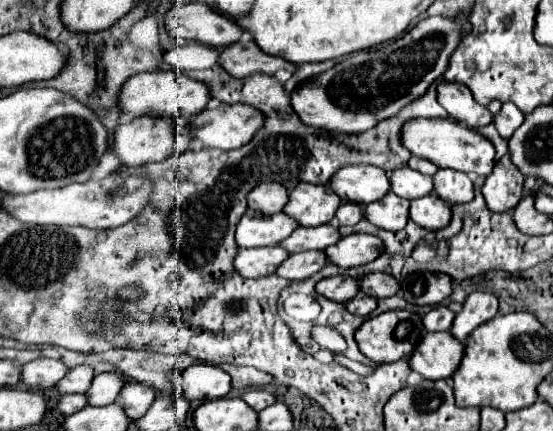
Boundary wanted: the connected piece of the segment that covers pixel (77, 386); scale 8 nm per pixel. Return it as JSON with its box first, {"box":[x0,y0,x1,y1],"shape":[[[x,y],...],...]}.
{"box":[57,366,95,394],"shape":[[[75,366],[67,372],[67,376],[57,384],[61,394],[71,394],[71,392],[81,392],[85,394],[87,388],[91,386],[91,380],[95,378],[95,372],[91,366]]]}

